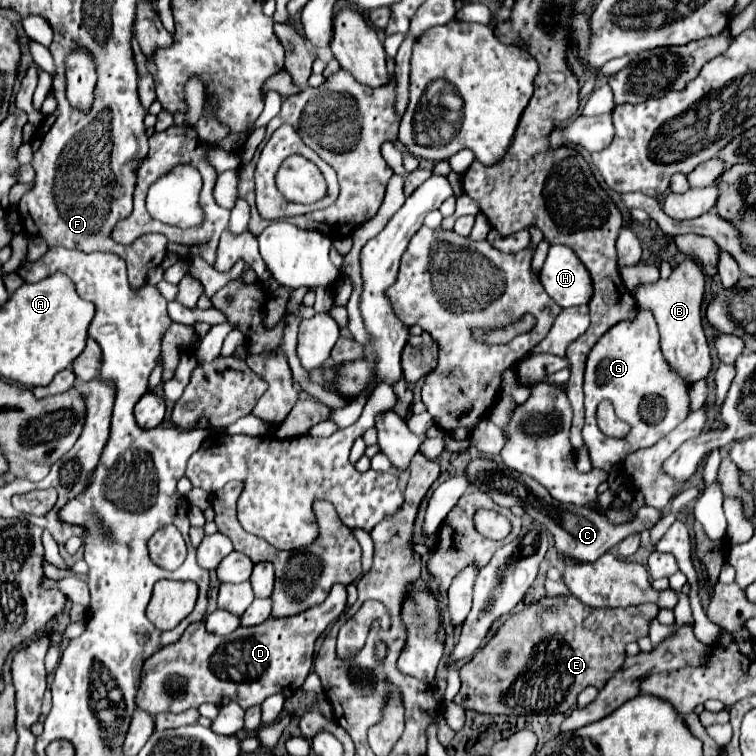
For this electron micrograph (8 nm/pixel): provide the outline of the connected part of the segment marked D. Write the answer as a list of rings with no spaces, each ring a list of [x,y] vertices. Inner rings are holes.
[[[334,585],[326,597],[324,603],[314,605],[294,617],[270,617],[260,625],[254,627],[240,627],[234,633],[226,637],[218,637],[206,631],[204,621],[200,623],[190,623],[184,635],[174,643],[162,647],[158,653],[154,653],[142,669],[142,685],[138,689],[136,703],[140,709],[146,709],[148,713],[180,713],[190,707],[200,707],[202,703],[216,703],[216,705],[226,705],[228,701],[238,701],[240,707],[248,709],[250,705],[262,703],[266,697],[274,693],[284,693],[290,695],[296,691],[306,675],[310,673],[312,667],[312,657],[314,657],[314,643],[322,635],[322,631],[334,623],[346,607],[346,587],[344,585]]]

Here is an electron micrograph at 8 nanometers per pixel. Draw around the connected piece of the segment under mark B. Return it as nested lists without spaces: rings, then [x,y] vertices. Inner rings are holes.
[[[686,257],[682,263],[676,265],[676,269],[672,271],[668,279],[644,283],[632,291],[636,305],[650,309],[656,317],[656,323],[660,329],[660,345],[662,345],[662,353],[666,361],[670,363],[672,369],[676,369],[690,383],[704,379],[712,369],[712,355],[706,343],[702,315],[700,315],[700,305],[704,299],[704,285],[706,281],[704,281],[702,267],[694,259]]]

